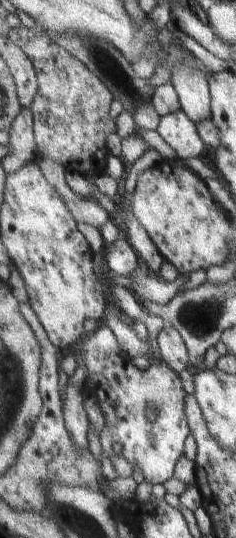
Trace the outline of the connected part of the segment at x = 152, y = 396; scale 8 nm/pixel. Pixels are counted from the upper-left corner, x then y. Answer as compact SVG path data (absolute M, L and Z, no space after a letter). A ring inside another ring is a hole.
M99 324L98 328L83 342L81 351L84 351L83 362L87 368L88 377L92 380L93 386L97 384L96 396L101 402L102 409L106 415L108 426L113 432L114 446L123 450L131 464L137 466L145 476L145 480L151 484L163 484L176 473L176 466L185 452L185 440L191 434L188 415L186 414L185 392L186 380L184 376L174 371L165 362L152 362L151 365L139 370L129 354L119 350L117 338L113 330L107 324ZM153 406L159 406L161 412L157 412L157 418L150 418L150 410Z

